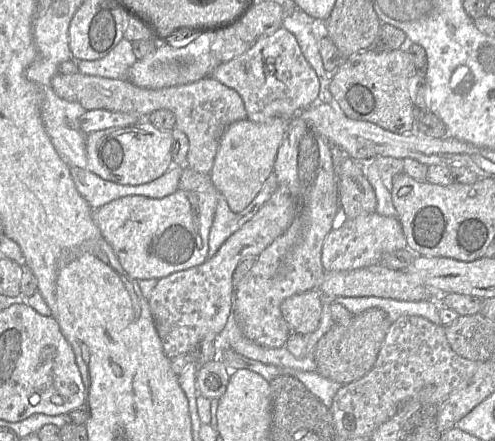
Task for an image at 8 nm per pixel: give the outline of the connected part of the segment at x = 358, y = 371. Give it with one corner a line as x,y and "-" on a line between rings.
378,308
355,314
347,323
334,324
316,345
314,359
317,373
342,385
360,379
374,366
391,324
388,314

